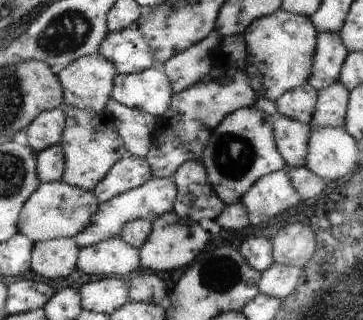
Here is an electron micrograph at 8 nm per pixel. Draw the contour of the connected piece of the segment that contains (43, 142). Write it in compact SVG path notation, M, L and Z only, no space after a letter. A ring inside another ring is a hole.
M64 108L45 111L28 127L29 144L41 153L61 144L67 129L68 119Z

